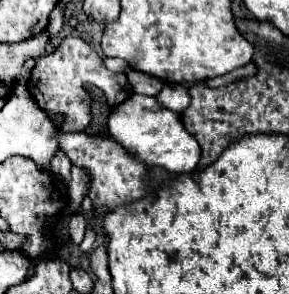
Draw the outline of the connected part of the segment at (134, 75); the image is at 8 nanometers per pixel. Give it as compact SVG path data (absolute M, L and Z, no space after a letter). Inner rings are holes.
M126 71L126 77L128 77L128 83L132 87L134 93L142 93L142 95L158 95L160 89L162 89L162 81L158 81L156 77L150 77L146 73L140 73L140 71Z

